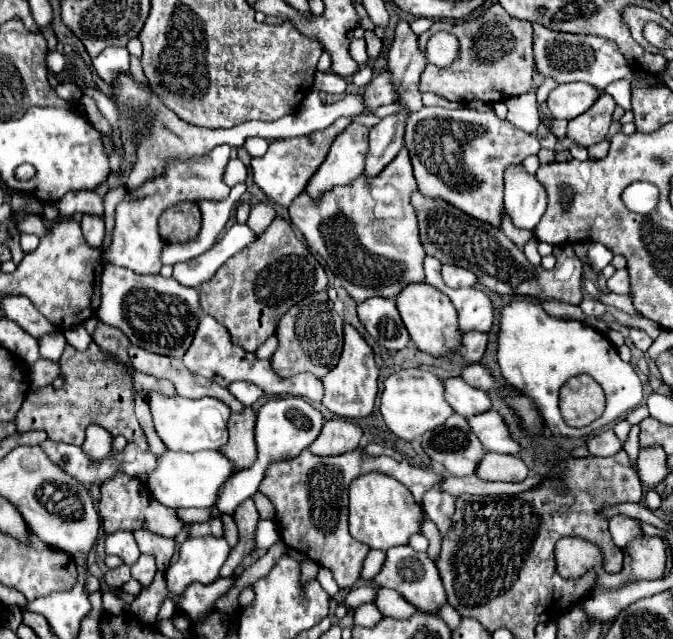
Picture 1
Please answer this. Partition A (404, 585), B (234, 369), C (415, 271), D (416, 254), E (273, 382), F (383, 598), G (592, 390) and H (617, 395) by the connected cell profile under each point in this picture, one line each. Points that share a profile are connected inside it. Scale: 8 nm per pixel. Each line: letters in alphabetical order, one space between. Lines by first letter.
A
B E
C D
F
G
H

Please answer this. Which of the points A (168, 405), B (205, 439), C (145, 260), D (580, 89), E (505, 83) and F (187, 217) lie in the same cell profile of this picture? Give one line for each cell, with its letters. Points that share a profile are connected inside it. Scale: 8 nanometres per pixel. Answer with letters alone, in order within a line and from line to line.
A B
C
D
E
F

